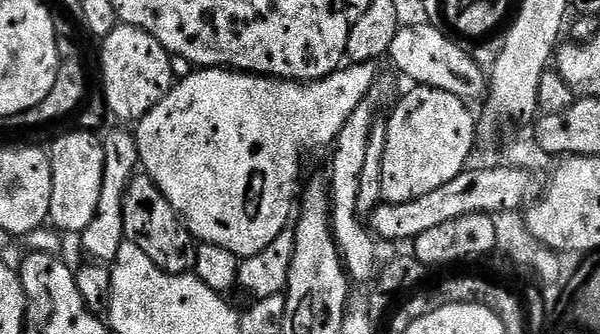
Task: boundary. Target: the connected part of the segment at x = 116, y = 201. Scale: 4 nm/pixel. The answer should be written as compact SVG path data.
M113 130L104 135L105 171L103 172L103 192L99 192L99 208L91 216L91 224L79 235L81 246L85 249L85 258L102 264L116 263L119 248L125 243L123 228L123 196L138 173L141 157L137 151L137 140L132 133L125 130Z

